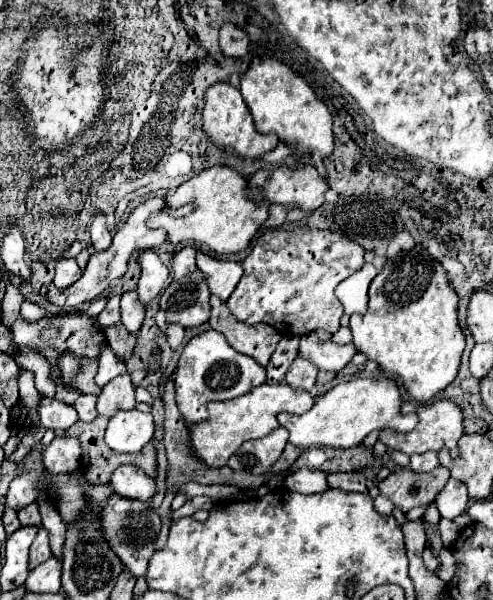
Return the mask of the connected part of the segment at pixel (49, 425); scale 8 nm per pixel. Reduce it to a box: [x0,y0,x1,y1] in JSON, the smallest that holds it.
[38,399,78,429]

